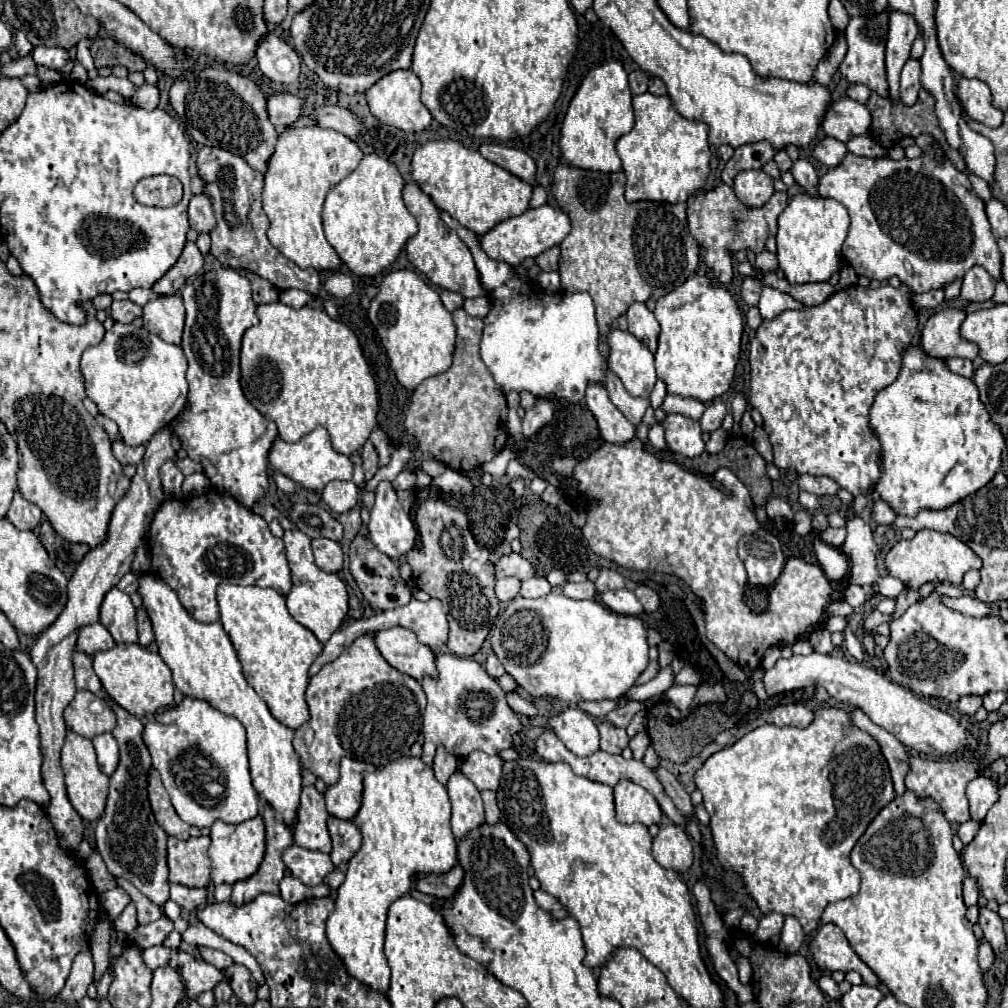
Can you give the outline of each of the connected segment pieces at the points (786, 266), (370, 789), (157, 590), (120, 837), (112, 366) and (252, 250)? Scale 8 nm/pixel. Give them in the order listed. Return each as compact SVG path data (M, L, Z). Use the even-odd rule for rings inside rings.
M798 194L786 206L778 218L778 266L784 272L786 280L794 284L808 282L828 282L840 266L840 248L848 234L850 216L846 208L830 198L812 198L808 194Z
M402 756L374 772L364 772L362 806L352 822L360 828L362 846L348 862L346 880L338 888L334 912L326 920L326 936L334 952L344 960L350 976L384 994L390 982L390 968L382 952L388 906L398 896L410 892L418 874L444 874L456 864L456 838L450 830L450 800L446 788L434 778L432 766L424 764L422 758Z
M138 574L138 594L142 598L142 606L146 608L158 644L158 654L172 670L172 680L176 688L184 696L202 698L210 702L220 712L234 716L242 722L248 734L248 758L250 758L250 774L254 790L260 800L270 802L276 810L276 816L292 824L296 808L300 804L302 776L300 762L292 748L294 732L282 726L268 710L266 702L248 686L240 660L234 652L230 638L226 636L220 622L198 622L194 620L186 608L180 604L176 592L158 576Z
M112 704L118 724L112 730L114 738L120 744L120 764L110 778L110 796L106 812L98 818L96 824L96 848L104 858L104 864L112 876L126 878L132 882L146 898L154 904L168 900L168 866L166 866L166 838L168 834L156 824L146 798L146 774L150 770L150 754L142 742L142 722L130 716L120 706ZM110 842L136 842L132 850L114 850L110 852Z
M114 322L104 340L82 354L80 372L86 396L96 402L102 416L118 424L122 440L130 446L146 444L186 404L188 382L182 348L134 324Z
M204 146L198 152L198 172L204 180L204 196L212 202L212 210L216 216L216 228L210 232L212 246L210 254L218 258L224 266L234 270L250 270L262 278L266 278L278 290L304 290L320 300L320 272L314 268L298 268L294 262L284 258L268 240L266 232L270 228L270 220L262 210L262 184L264 176L256 168L252 168L242 156L236 156L222 148Z

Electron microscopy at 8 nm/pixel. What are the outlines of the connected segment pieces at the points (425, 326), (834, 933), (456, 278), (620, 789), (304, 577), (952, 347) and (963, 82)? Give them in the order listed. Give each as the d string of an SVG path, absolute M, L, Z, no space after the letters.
M394 270L384 276L384 280L378 286L378 294L370 302L368 318L374 324L382 340L382 346L386 348L386 354L390 358L390 368L394 370L398 382L406 390L414 390L422 380L446 372L448 366L452 364L452 350L454 350L454 340L456 340L452 314L442 306L438 292L426 280L422 280L414 270Z
M824 924L816 930L810 942L810 956L822 974L832 974L836 970L840 972L854 970L862 976L864 984L870 984L874 988L882 984L880 978L856 956L844 932L836 924Z
M406 182L404 190L402 190L402 198L404 198L404 204L410 210L410 214L414 214L414 218L418 220L416 236L412 236L406 242L406 254L408 254L408 260L414 264L414 268L418 272L422 272L432 284L436 284L444 290L458 292L464 298L484 296L486 292L480 284L480 276L474 266L474 258L472 258L470 250L458 238L458 234L442 222L440 210L434 206L430 196L424 194L416 182Z
M620 780L614 786L614 800L616 818L622 824L640 822L644 826L650 826L662 820L662 810L654 796L640 784L634 784L632 780Z
M298 530L284 534L284 546L286 556L292 572L292 588L286 594L286 606L290 616L314 632L314 636L324 644L342 624L346 612L348 612L348 592L344 582L336 574L322 572L314 564L314 556L310 550L310 538Z
M946 308L932 314L922 330L922 350L930 358L978 358L978 346L960 338L960 324L964 320L964 312L956 308Z
M960 78L958 86L956 86L956 94L958 100L962 102L966 114L988 126L988 128L996 128L1002 124L1002 110L992 106L992 96L990 96L990 88L976 80L976 78Z

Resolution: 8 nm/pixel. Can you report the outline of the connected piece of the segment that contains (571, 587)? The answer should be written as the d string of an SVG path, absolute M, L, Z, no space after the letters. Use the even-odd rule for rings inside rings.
M586 580L582 584L566 584L562 588L562 594L566 594L568 598L574 598L574 600L584 600L584 598L594 598L596 594L596 586L594 582Z

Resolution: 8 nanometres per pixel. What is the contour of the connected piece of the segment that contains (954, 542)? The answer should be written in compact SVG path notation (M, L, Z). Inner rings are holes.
M918 530L912 540L900 540L888 554L886 554L886 568L892 576L902 580L908 588L920 588L926 582L948 582L954 586L962 584L962 578L968 570L982 568L982 560L978 554L966 546L962 540L942 534L936 530Z

